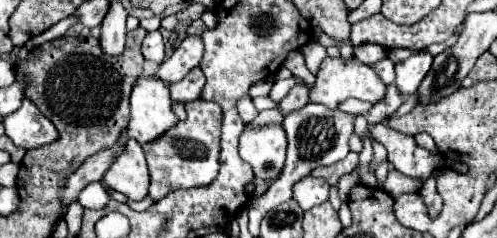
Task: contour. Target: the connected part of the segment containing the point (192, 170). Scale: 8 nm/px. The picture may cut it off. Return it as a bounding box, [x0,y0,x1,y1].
[143,100,221,202]

